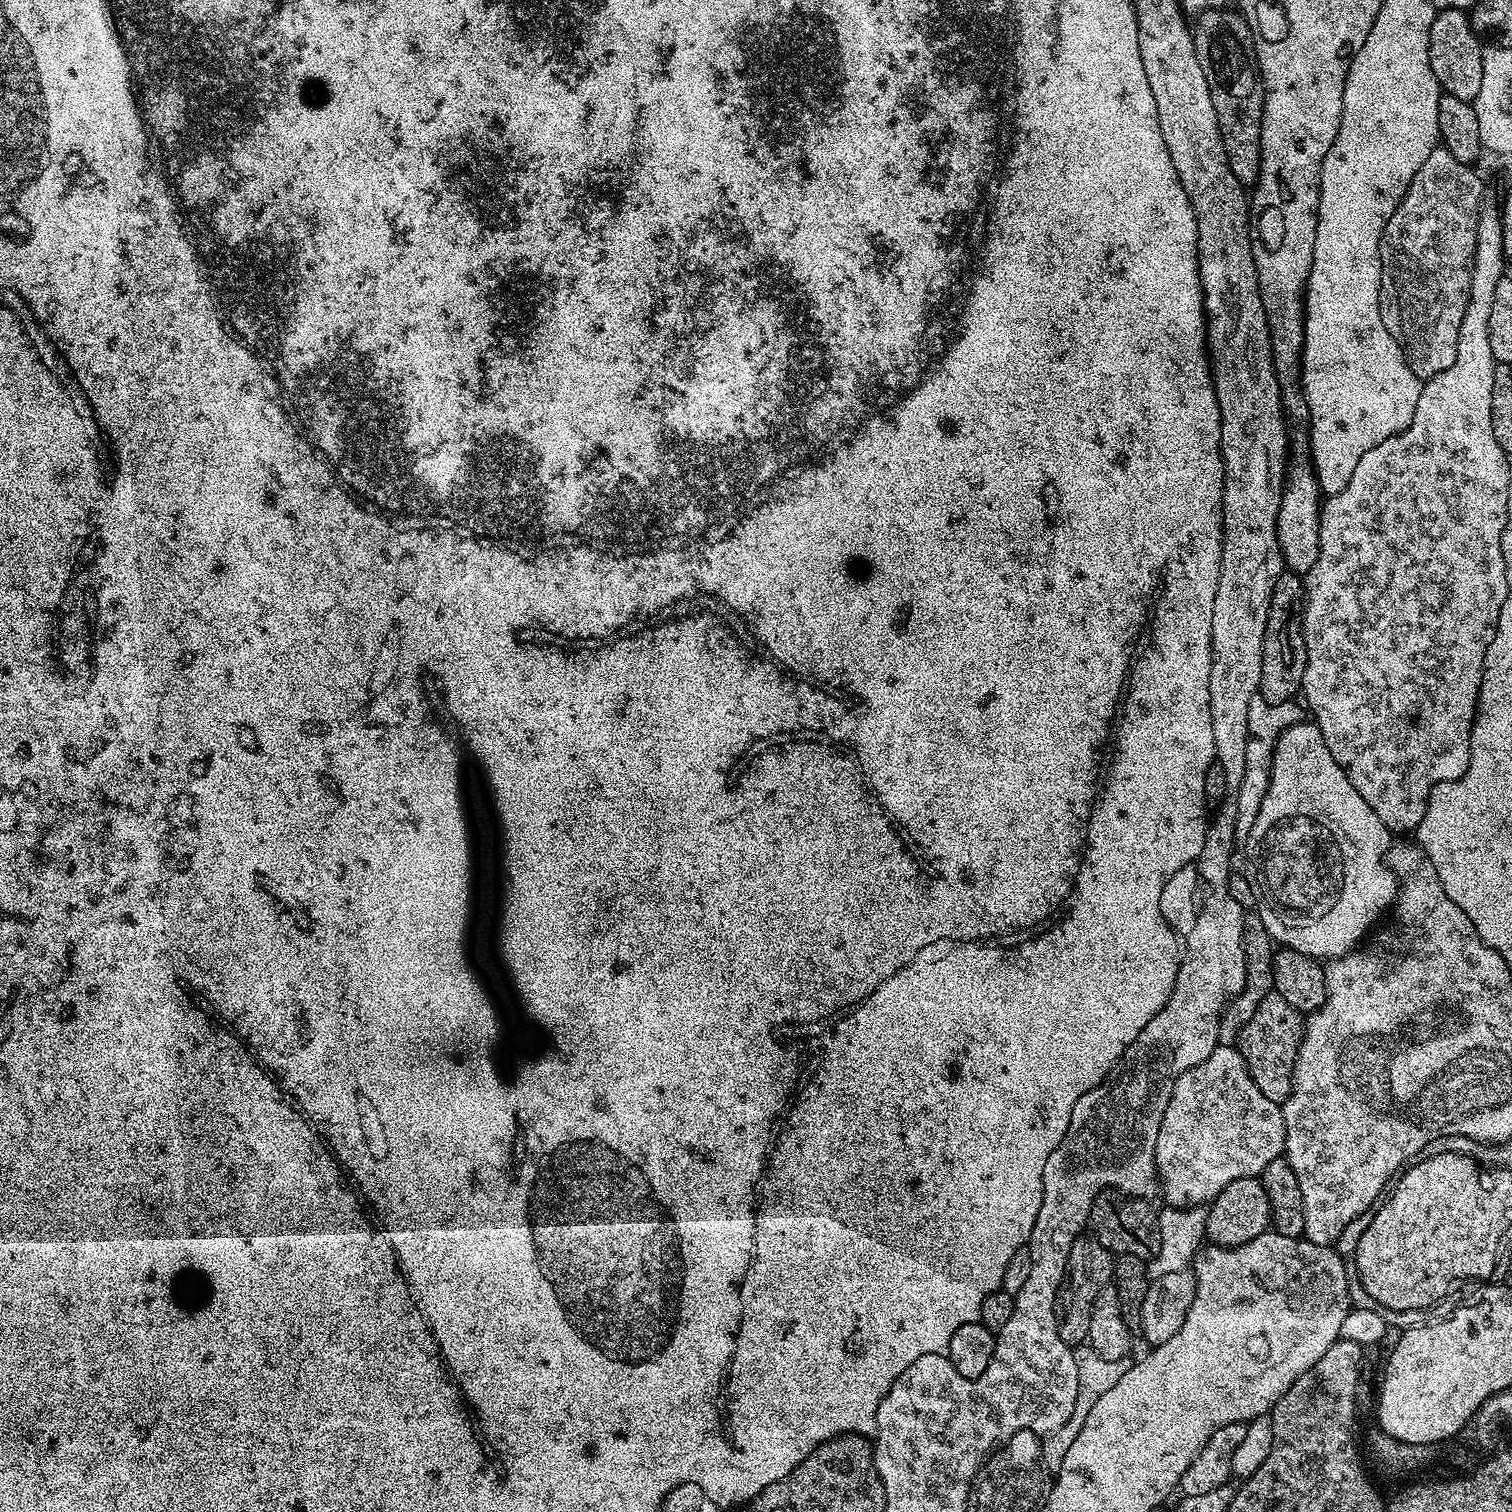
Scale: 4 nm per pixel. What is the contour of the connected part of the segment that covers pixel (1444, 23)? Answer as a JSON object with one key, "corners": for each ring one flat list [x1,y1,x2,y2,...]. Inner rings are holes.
{"corners":[[1442,8,1437,11,1430,26,1430,70,1438,78,1441,89,1454,98,1475,101,1478,89,1482,87,1482,54,1485,45,1480,44,1477,29,1469,13,1462,8]]}

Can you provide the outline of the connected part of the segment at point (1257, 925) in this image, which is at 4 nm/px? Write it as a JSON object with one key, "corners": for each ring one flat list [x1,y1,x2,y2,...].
{"corners":[[1233,874,1228,877,1228,898,1233,905,1240,904,1241,910,1248,913,1244,916,1244,989,1237,996,1235,993,1225,1003,1224,1011,1220,1013,1220,1044,1224,1046,1232,1046,1239,1041,1241,1030,1246,1026,1246,1022,1250,1022,1250,1018,1254,1018,1254,1010,1258,1010,1258,1004,1262,1002,1262,998,1266,998,1266,994,1274,991,1272,986,1274,941,1270,938,1266,926,1262,926,1260,915,1253,910,1256,903,1252,897,1247,875]]}

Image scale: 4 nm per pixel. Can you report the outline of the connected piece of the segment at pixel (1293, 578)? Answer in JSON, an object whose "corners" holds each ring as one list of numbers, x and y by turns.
{"corners":[[1285,570,1274,582,1274,590,1270,594,1270,610,1268,611,1268,621,1264,631,1264,641,1262,642,1262,678,1258,695,1267,704,1287,704,1293,699,1292,696,1301,691,1304,683,1304,671,1306,670,1306,646,1304,645,1304,634,1302,631,1302,621,1304,618,1304,581,1297,573]]}

